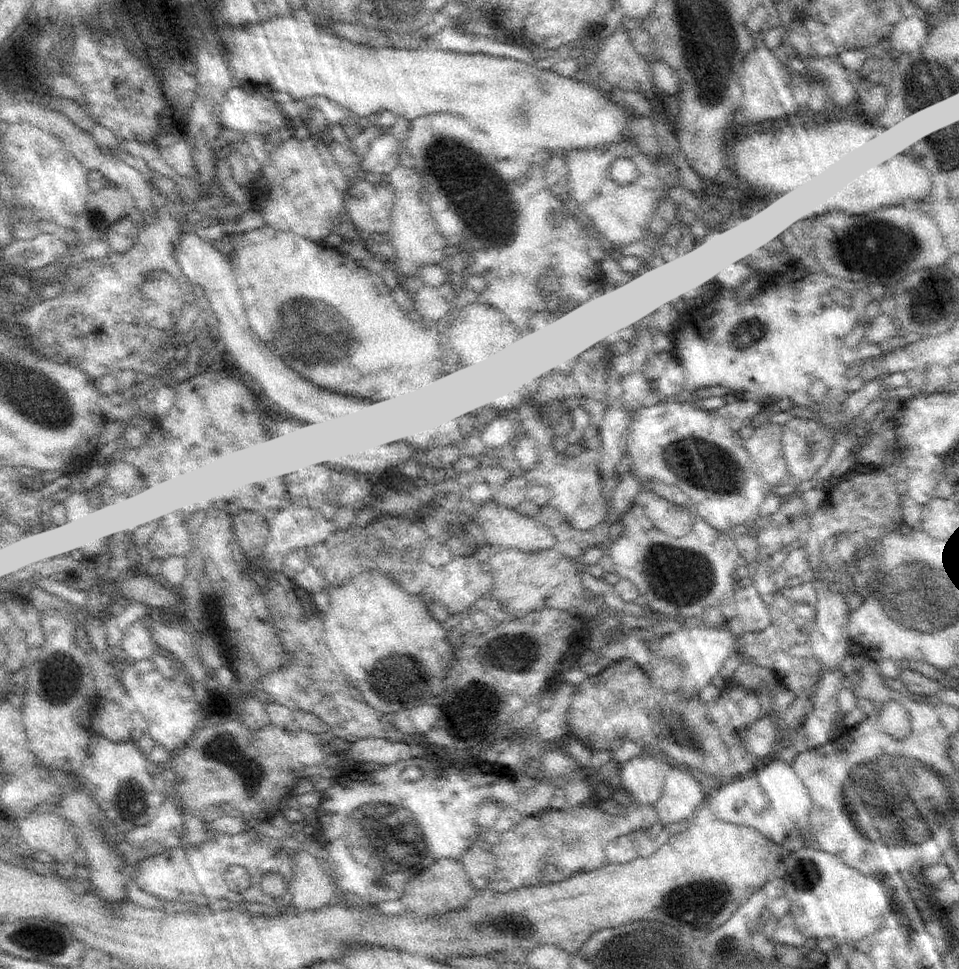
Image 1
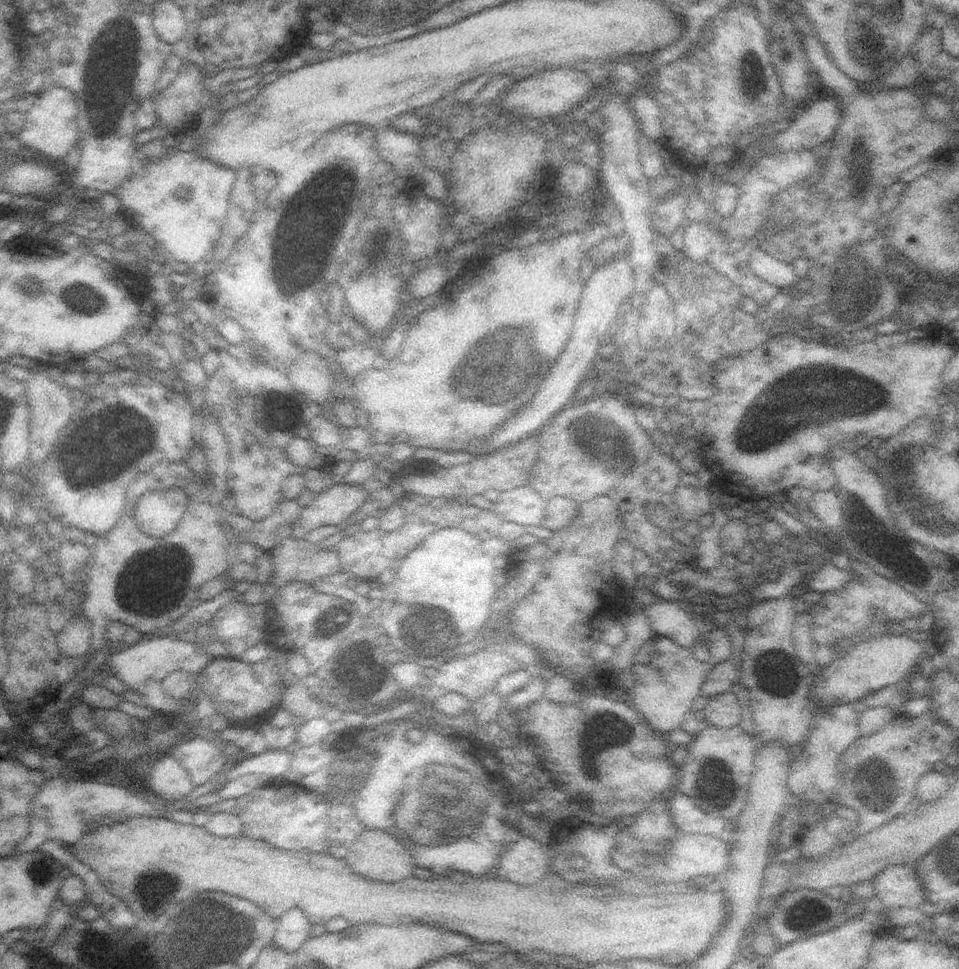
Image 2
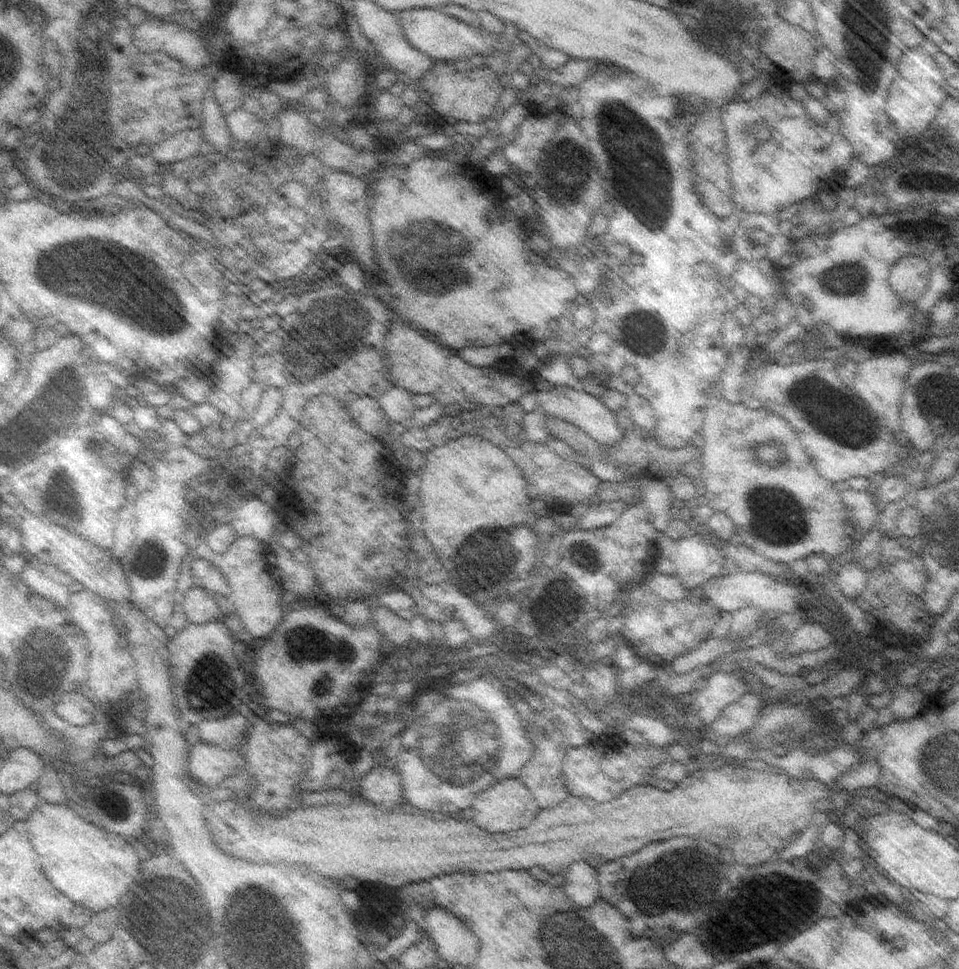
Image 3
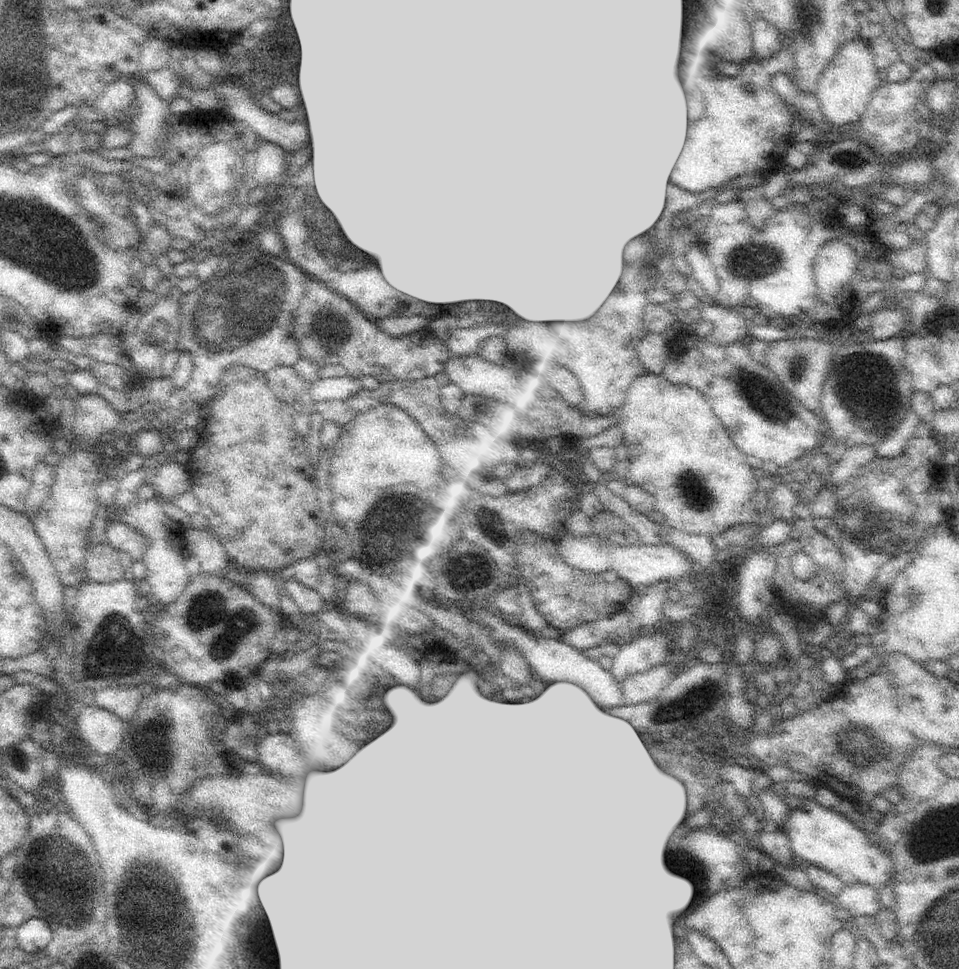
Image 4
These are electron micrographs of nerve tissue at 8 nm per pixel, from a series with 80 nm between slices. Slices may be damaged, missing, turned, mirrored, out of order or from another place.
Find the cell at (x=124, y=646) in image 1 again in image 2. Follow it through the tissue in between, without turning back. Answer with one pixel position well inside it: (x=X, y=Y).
(x=668, y=620)

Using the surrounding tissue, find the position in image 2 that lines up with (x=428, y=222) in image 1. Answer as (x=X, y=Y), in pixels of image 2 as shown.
(x=362, y=254)

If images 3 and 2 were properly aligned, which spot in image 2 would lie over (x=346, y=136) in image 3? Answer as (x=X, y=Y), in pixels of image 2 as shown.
(x=612, y=225)

